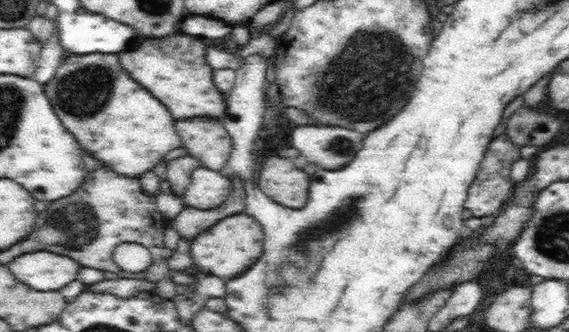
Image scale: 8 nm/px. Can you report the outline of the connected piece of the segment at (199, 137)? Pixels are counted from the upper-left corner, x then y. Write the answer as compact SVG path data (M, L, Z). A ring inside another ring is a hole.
M191 117L178 121L176 129L189 155L199 159L204 168L226 169L232 142L222 119Z

